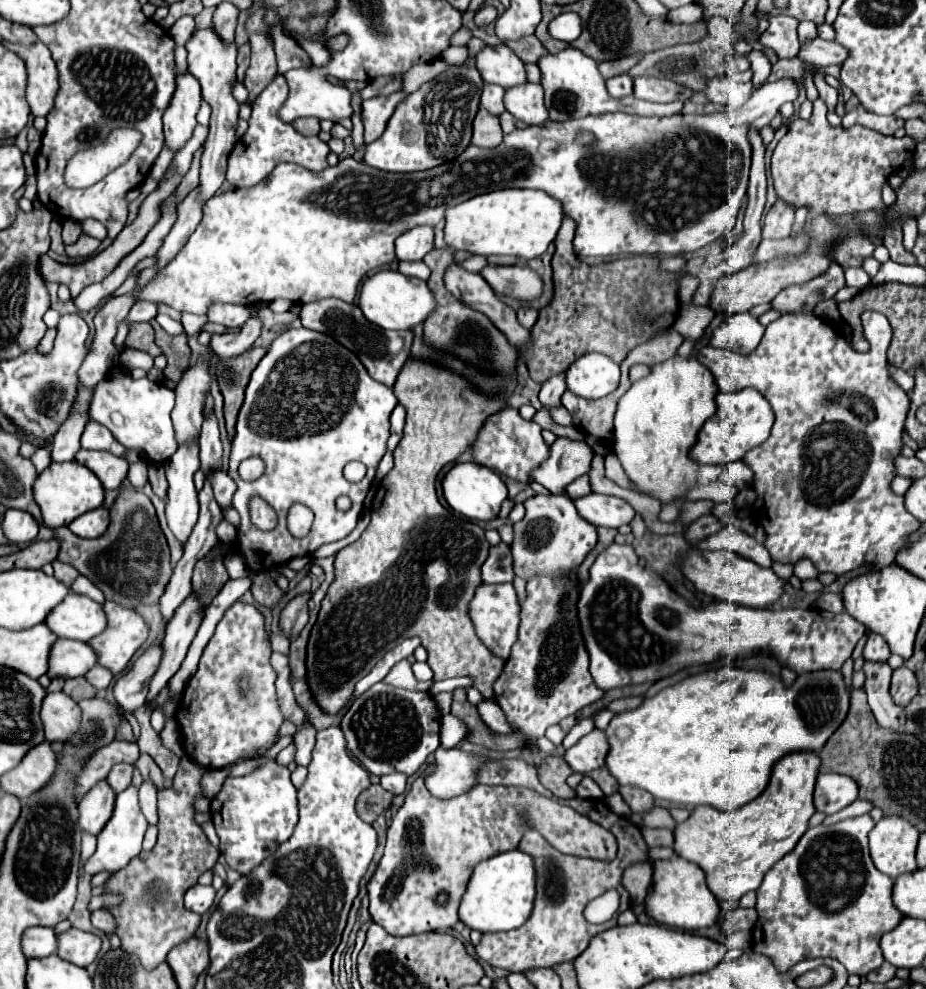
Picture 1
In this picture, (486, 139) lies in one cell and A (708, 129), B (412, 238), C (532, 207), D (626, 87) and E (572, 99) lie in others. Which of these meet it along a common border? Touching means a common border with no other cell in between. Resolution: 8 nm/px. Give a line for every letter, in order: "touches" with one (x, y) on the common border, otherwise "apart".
A: touches (488, 147)
B: apart
C: apart
D: apart
E: apart

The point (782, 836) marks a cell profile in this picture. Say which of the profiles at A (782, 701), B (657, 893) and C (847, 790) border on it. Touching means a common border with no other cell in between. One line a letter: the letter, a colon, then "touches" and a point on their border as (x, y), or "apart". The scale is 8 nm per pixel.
A: touches (766, 785)
B: touches (704, 874)
C: touches (813, 793)

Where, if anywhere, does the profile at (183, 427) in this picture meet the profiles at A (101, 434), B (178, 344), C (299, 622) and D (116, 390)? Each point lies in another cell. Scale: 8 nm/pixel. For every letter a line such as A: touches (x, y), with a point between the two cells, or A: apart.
A: apart
B: touches (182, 374)
C: apart
D: touches (171, 418)

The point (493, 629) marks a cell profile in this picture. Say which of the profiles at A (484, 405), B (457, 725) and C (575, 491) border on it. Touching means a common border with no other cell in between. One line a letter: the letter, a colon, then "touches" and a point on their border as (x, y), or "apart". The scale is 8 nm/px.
A: touches (476, 631)
B: apart
C: apart

